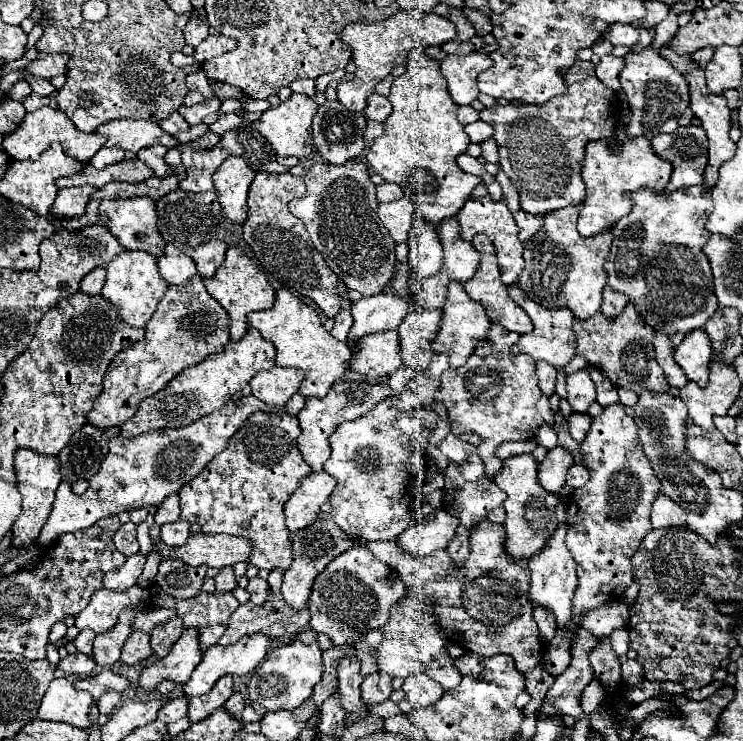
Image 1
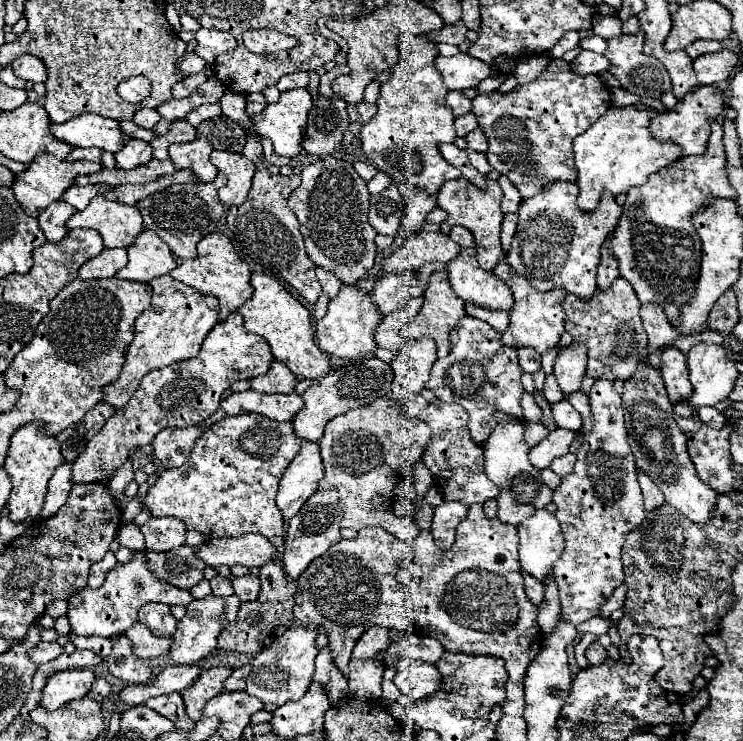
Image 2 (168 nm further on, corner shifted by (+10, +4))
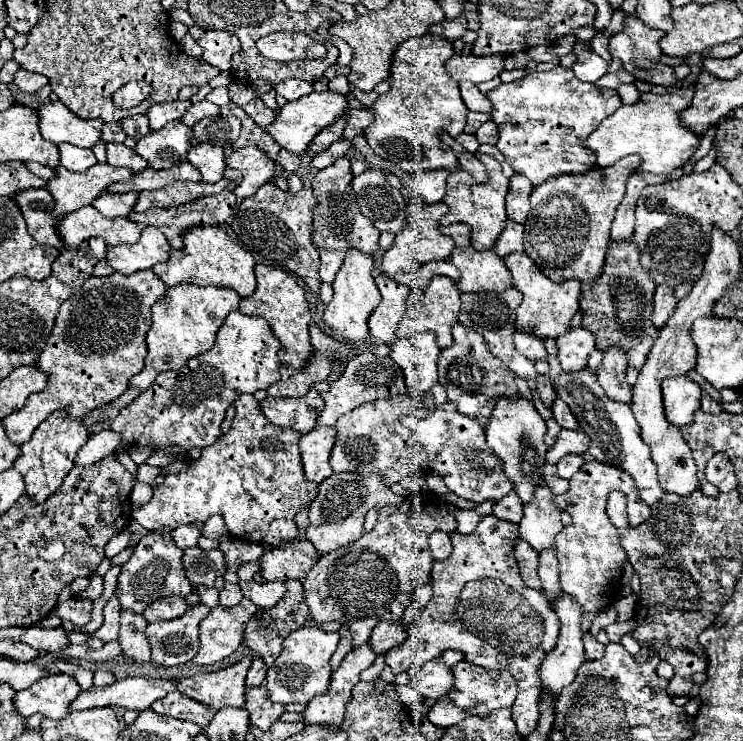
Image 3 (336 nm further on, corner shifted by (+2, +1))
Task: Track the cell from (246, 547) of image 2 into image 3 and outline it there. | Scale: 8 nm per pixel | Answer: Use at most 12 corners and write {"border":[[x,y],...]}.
{"border":[[308,539],[264,547],[266,581],[304,579],[320,553]]}

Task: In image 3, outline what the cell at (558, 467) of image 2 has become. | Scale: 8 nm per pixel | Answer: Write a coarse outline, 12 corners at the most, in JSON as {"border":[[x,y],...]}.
{"border":[[580,455],[556,463],[558,475],[570,479],[582,467]]}

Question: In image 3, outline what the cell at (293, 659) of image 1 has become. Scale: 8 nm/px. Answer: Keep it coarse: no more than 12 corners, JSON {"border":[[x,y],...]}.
{"border":[[292,631],[266,687],[274,703],[328,693],[338,631]]}

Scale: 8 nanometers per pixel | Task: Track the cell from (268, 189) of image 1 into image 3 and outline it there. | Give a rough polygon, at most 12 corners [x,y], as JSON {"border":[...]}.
{"border":[[272,181],[242,199],[230,227],[256,263],[318,291],[312,189]]}

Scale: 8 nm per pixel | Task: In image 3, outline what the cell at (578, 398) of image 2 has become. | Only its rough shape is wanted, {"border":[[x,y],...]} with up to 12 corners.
{"border":[[588,367],[554,391],[592,439],[588,453],[622,467],[640,497],[664,495],[630,405],[608,399]]}

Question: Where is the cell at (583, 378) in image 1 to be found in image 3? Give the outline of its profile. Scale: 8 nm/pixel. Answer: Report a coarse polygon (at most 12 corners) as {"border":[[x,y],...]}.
{"border":[[582,327],[556,337],[564,371],[586,367],[596,349],[594,335]]}

